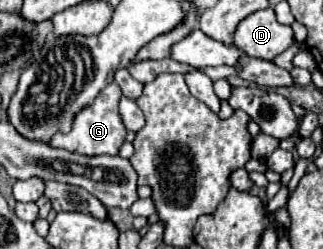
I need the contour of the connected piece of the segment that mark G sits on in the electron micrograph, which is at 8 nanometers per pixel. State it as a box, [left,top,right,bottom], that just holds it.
[49,83,127,157]

